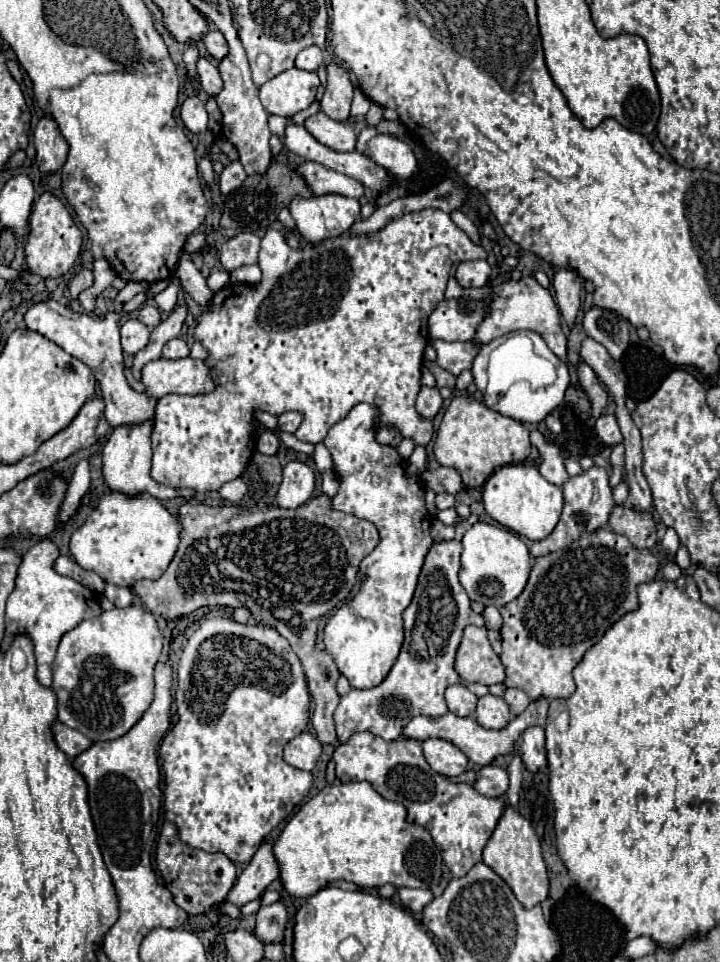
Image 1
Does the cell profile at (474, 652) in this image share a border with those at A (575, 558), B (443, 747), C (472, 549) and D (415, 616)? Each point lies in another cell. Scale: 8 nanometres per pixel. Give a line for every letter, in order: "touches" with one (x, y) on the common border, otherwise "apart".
A: touches (504, 669)
B: apart
C: apart
D: touches (456, 650)

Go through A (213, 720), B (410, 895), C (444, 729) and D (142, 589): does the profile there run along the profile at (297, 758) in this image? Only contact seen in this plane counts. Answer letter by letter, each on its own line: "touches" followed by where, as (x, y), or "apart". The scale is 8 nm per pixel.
A: touches (285, 759)
B: apart
C: apart
D: touches (318, 739)

